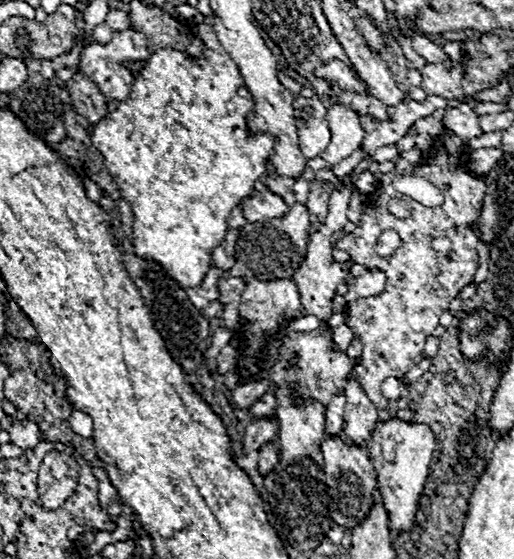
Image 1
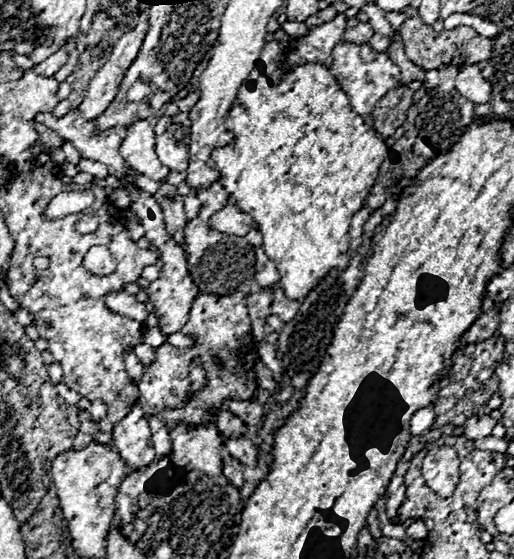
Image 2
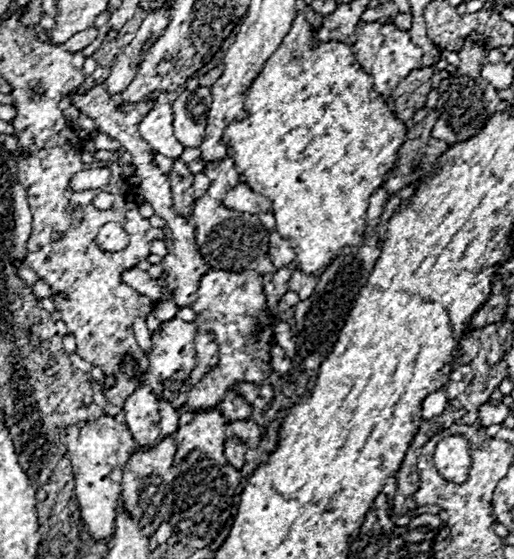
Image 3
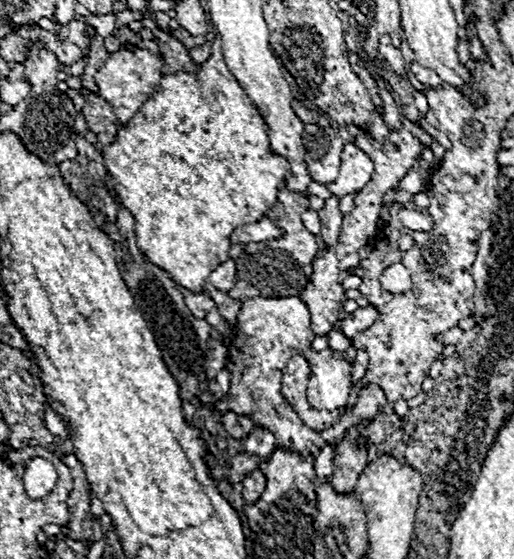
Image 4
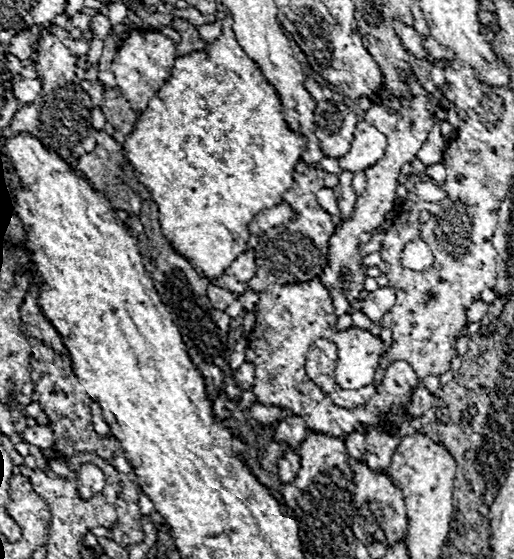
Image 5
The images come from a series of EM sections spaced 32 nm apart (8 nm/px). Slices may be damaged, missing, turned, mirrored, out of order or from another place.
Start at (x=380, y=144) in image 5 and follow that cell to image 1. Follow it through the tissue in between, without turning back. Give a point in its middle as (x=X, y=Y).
(x=347, y=133)

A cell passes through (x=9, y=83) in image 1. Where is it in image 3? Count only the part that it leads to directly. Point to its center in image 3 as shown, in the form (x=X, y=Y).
(x=493, y=70)

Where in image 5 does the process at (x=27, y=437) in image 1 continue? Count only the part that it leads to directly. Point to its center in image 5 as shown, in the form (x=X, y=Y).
(x=41, y=435)

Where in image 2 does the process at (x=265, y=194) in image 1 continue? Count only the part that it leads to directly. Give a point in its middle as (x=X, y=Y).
(x=231, y=221)

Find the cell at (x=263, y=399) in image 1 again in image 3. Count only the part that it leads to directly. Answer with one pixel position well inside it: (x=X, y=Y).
(x=233, y=408)

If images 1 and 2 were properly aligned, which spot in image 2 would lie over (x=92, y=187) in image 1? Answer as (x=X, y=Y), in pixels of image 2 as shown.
(x=390, y=199)

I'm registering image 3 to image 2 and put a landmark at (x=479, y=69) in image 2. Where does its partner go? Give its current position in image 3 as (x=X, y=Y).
(x=501, y=53)

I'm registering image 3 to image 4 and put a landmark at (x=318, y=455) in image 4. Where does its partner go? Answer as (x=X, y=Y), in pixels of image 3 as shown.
(x=175, y=417)

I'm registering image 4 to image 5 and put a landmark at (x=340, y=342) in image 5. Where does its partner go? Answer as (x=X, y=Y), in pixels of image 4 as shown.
(x=317, y=359)

